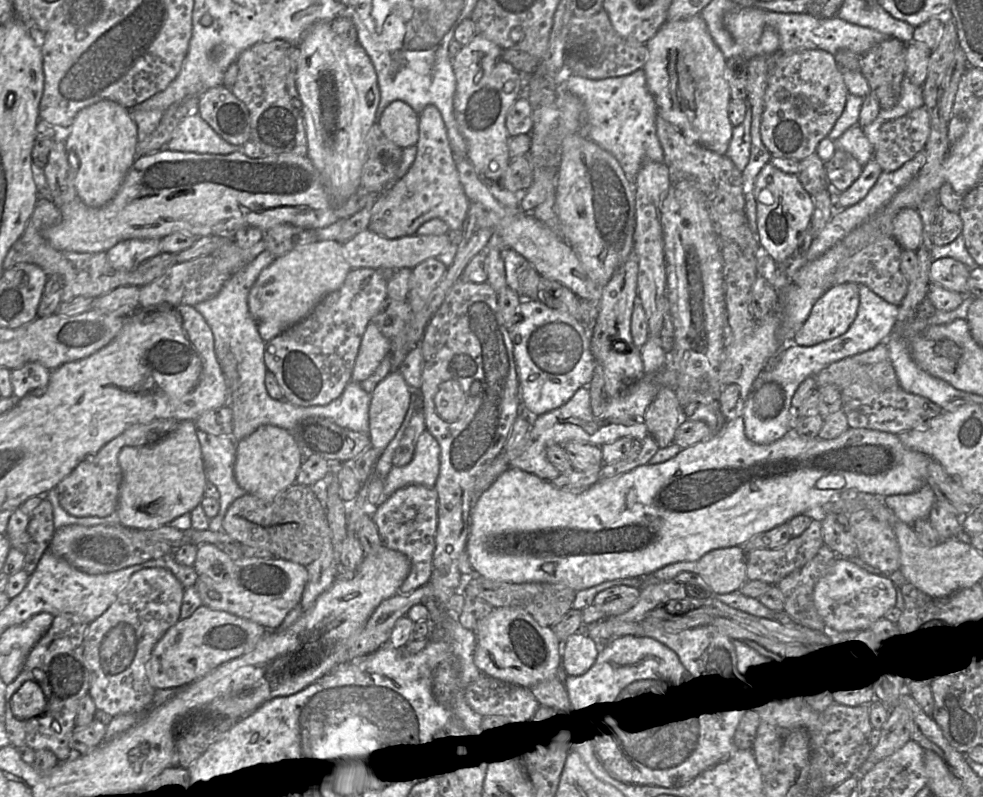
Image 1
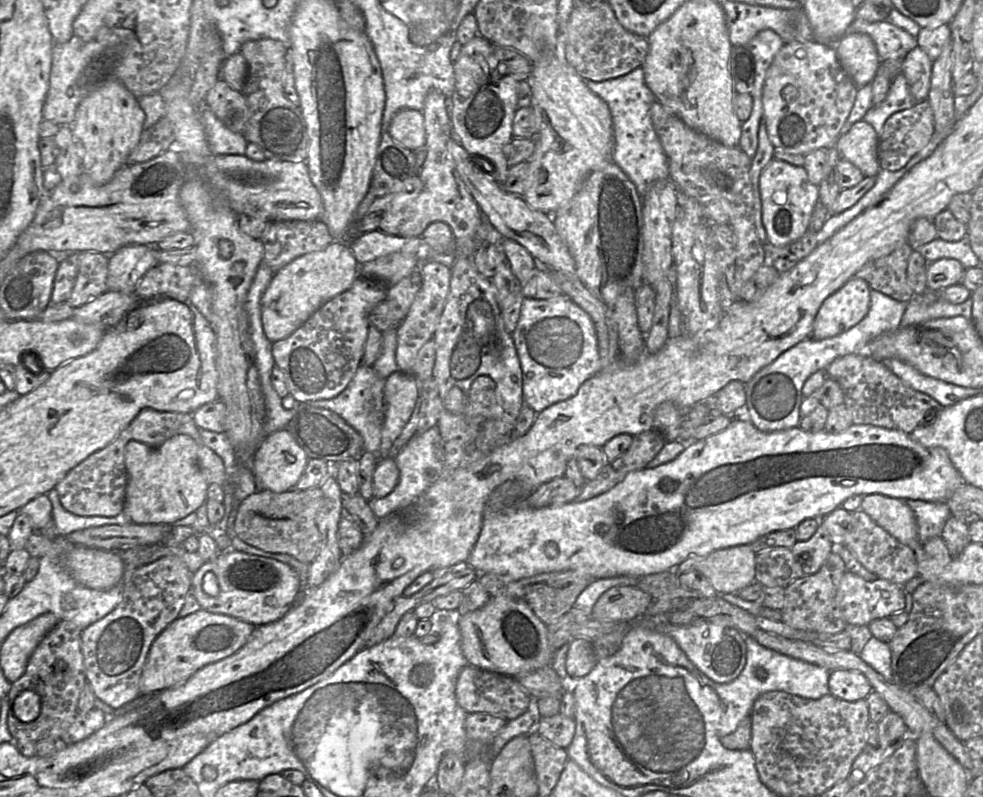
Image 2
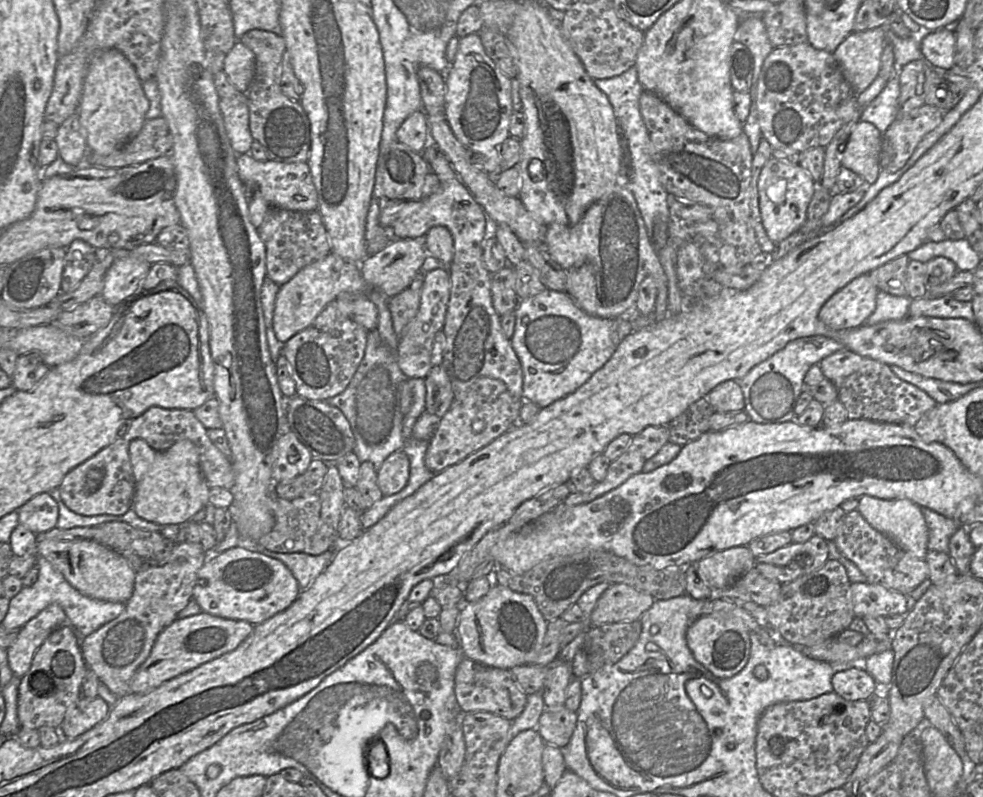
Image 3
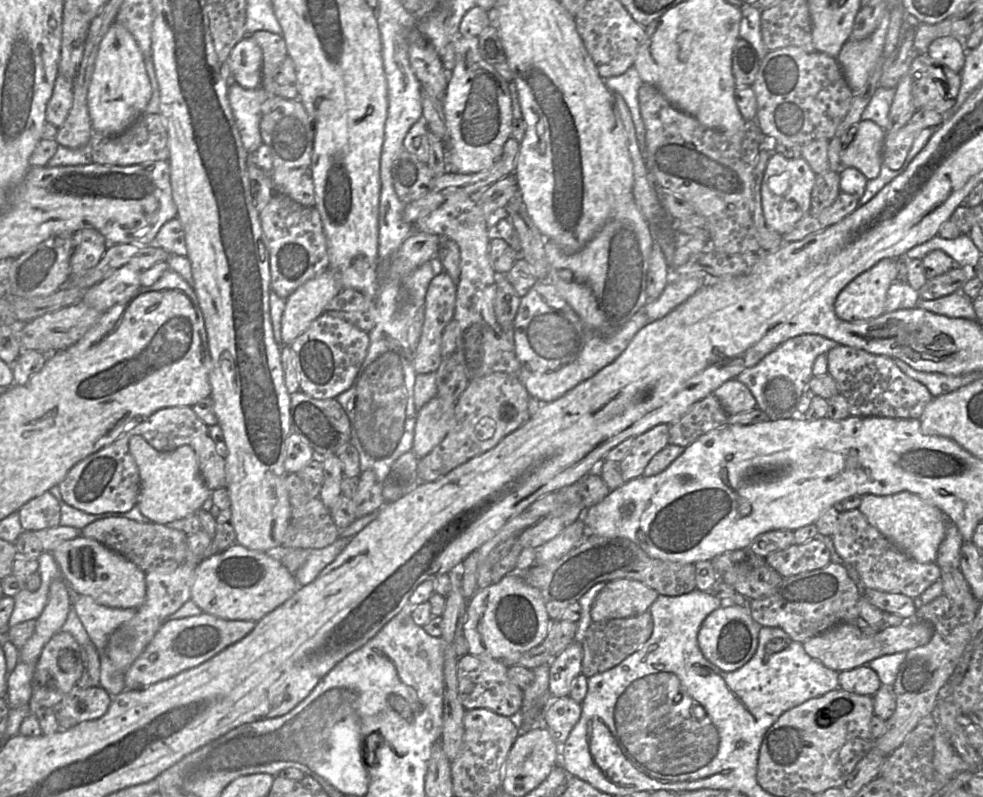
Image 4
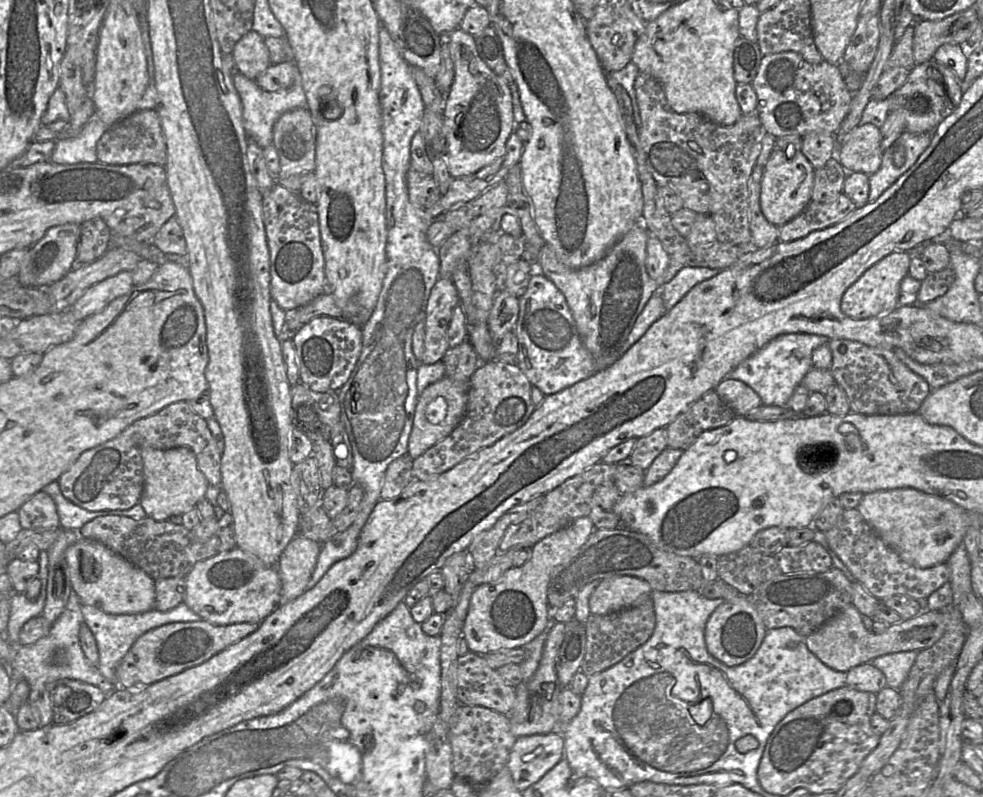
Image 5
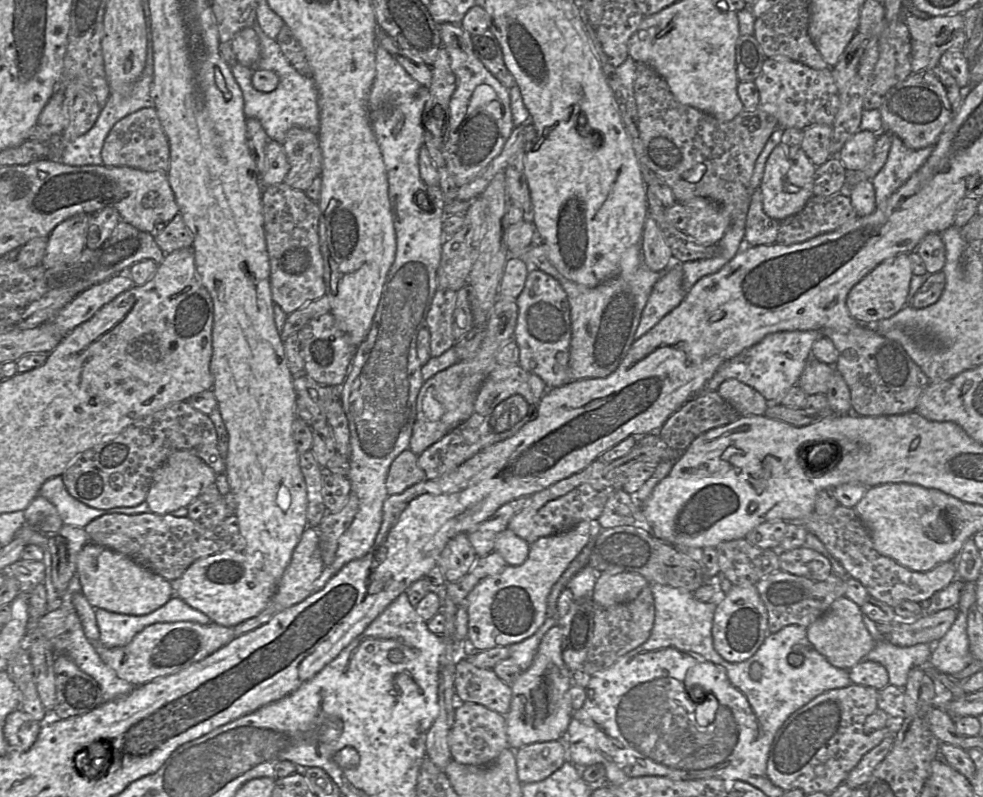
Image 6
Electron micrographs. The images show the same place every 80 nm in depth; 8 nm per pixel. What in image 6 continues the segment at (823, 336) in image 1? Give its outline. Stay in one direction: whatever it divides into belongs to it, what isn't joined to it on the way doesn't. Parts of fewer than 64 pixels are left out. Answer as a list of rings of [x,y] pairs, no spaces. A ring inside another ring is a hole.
[[[900,253],[880,263],[848,293],[846,307],[849,314],[862,324],[891,318],[909,303],[912,275],[909,253]]]

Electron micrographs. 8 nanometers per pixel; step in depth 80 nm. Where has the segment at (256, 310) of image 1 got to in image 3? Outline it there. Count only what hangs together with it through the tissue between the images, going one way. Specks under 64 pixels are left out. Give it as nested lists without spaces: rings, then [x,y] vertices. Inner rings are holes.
[[[330,252],[295,274],[279,287],[273,313],[273,329],[278,341],[285,343],[307,328],[319,313],[343,292],[365,292],[367,284],[360,273],[360,264]]]

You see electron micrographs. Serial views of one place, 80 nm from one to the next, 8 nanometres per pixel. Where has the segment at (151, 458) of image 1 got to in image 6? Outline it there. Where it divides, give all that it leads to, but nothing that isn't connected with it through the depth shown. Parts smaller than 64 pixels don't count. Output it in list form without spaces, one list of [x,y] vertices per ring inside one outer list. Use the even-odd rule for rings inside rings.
[[[188,450],[175,451],[154,471],[145,503],[152,513],[171,514],[182,507],[188,507],[205,488],[215,482],[216,477],[213,469],[194,453]]]

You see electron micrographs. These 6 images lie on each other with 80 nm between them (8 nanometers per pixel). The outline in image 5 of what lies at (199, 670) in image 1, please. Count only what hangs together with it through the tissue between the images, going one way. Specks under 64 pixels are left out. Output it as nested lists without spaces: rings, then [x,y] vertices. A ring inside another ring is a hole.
[[[201,619],[194,622],[168,623],[151,629],[137,638],[118,665],[118,686],[127,689],[145,687],[197,666],[254,632],[259,624],[243,622],[217,625]]]

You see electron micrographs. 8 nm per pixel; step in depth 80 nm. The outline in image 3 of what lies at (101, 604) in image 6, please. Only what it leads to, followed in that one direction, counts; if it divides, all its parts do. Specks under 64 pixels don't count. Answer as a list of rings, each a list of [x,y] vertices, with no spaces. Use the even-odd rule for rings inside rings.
[[[95,540],[37,542],[37,555],[46,558],[76,590],[100,601],[126,603],[134,590],[136,571],[118,552]]]

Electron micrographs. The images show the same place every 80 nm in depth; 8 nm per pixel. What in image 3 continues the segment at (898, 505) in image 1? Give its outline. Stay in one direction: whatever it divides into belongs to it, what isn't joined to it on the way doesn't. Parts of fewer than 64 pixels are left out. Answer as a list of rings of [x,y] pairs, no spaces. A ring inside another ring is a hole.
[[[921,507],[921,511],[928,527],[928,550],[949,553],[949,540],[959,522],[927,507]]]

